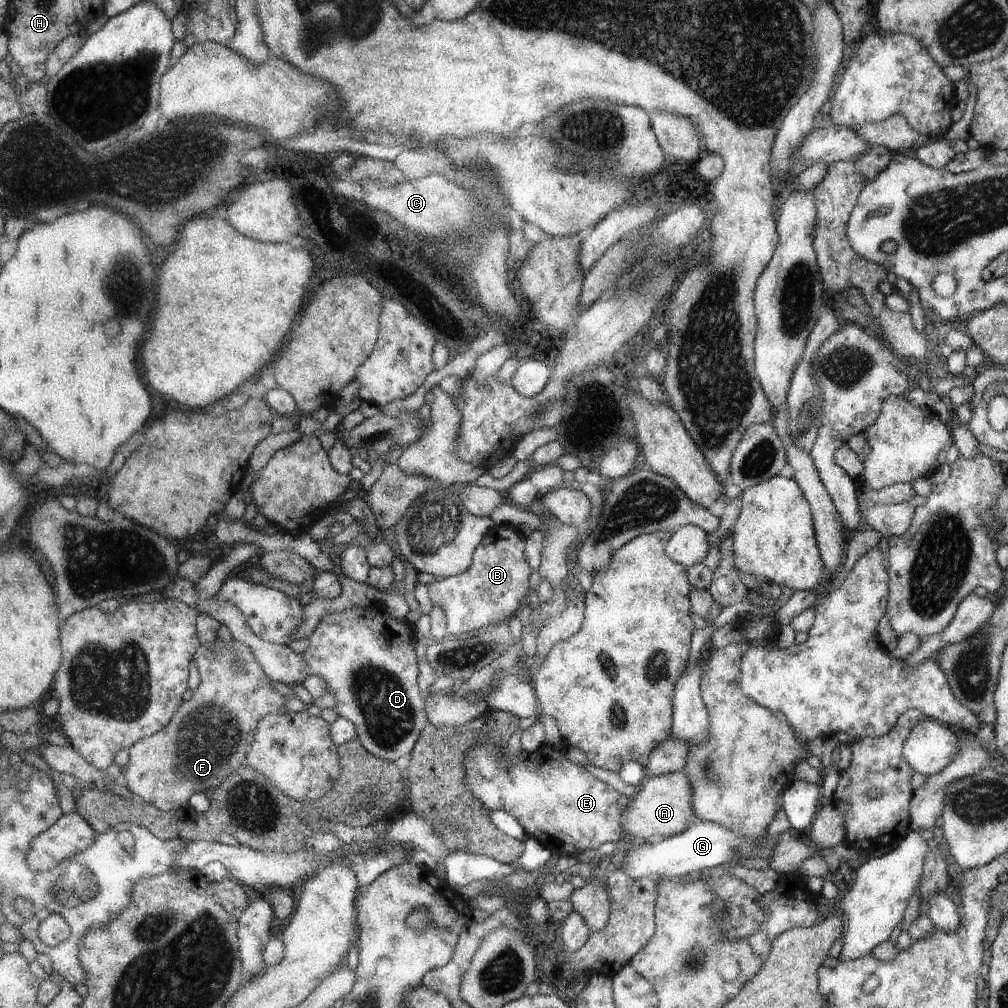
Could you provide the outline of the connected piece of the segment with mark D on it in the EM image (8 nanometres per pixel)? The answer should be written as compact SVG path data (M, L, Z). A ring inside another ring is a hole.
M386 606L355 608L355 610L327 614L308 641L303 658L311 668L311 675L322 676L327 682L327 689L335 692L337 696L335 710L339 717L345 717L355 724L361 744L373 756L387 762L393 763L402 756L412 756L429 720L426 711L426 694L419 691L417 684L419 664L417 664L415 640L409 622L393 618Z

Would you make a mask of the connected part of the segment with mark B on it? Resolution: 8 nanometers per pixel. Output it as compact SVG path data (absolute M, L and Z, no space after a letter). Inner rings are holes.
M496 526L486 534L486 539L478 546L473 556L473 564L467 572L454 577L431 583L428 586L428 596L433 606L439 606L447 614L449 635L452 638L464 638L480 633L485 627L497 624L501 620L511 618L519 606L525 602L529 594L529 578L533 570L525 560L526 537L516 527Z

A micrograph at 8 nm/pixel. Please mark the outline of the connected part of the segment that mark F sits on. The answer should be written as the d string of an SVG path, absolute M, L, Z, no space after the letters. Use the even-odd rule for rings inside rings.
M217 636L217 642L213 642L213 644L209 644L209 646L203 644L199 647L199 650L195 653L194 661L199 670L201 683L195 690L193 690L191 699L184 701L183 704L181 704L178 714L175 714L175 718L171 720L167 725L167 728L164 728L161 732L158 732L153 736L140 740L138 743L135 743L135 746L132 746L129 749L130 761L125 768L126 787L133 793L133 795L143 801L155 805L159 810L166 813L177 812L182 808L187 808L194 794L212 794L215 790L219 790L225 782L233 780L235 772L239 772L239 768L248 765L249 752L251 752L251 748L253 748L253 744L255 744L255 732L257 732L259 722L261 722L267 715L279 713L285 714L288 712L287 708L285 708L285 704L287 704L287 696L282 696L275 690L275 688L273 688L273 686L271 686L271 681L273 680L267 676L267 673L258 662L257 656L253 654L253 650L251 650L249 646L245 646L243 642L233 640L231 643L225 643L221 637ZM241 662L245 664L245 670L239 674L237 664L241 664Z

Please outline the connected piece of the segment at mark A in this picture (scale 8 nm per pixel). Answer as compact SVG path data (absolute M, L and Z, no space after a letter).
M681 771L655 778L645 776L638 784L637 796L632 799L627 812L623 814L621 824L623 830L633 836L635 841L649 841L683 834L695 824L693 820L697 820L693 808L693 788L689 776L685 771Z

